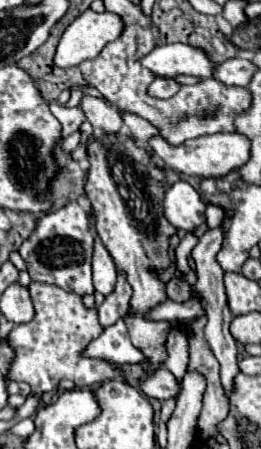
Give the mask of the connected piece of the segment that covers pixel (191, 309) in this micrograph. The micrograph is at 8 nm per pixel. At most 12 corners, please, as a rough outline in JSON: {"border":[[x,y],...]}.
{"border":[[197,299],[163,301],[145,319],[181,323],[203,315]]}

